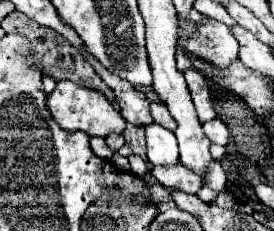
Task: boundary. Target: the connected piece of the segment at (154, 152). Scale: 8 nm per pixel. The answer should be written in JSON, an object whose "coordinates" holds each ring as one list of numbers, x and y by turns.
{"coordinates":[[150,124,144,130,148,142,148,162,152,166,174,166,180,162,176,136,170,130,160,124]]}

